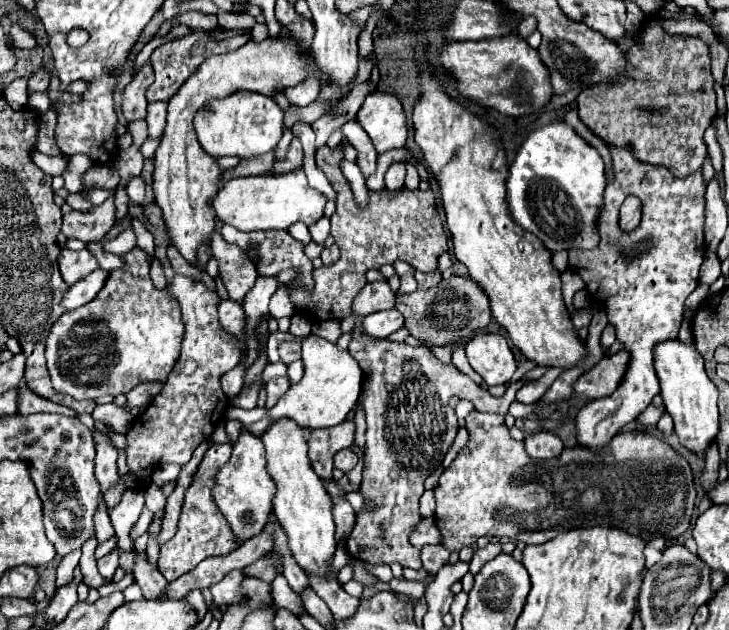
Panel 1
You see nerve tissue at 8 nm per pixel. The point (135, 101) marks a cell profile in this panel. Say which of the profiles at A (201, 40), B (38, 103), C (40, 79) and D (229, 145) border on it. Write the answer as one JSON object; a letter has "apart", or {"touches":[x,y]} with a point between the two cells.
{"A":{"touches":[151,83]},"B":"apart","C":"apart","D":"apart"}

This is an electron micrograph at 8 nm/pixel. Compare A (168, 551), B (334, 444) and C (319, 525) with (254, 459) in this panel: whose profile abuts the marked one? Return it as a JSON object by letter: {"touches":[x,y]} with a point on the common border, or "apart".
{"A":{"touches":[216,502]},"B":"apart","C":{"touches":[268,473]}}

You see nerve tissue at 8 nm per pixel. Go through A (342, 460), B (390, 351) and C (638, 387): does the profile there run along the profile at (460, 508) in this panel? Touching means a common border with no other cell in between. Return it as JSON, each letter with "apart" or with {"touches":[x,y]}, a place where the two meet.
{"A":"apart","B":{"touches":[489,413]},"C":{"touches":[598,448]}}

